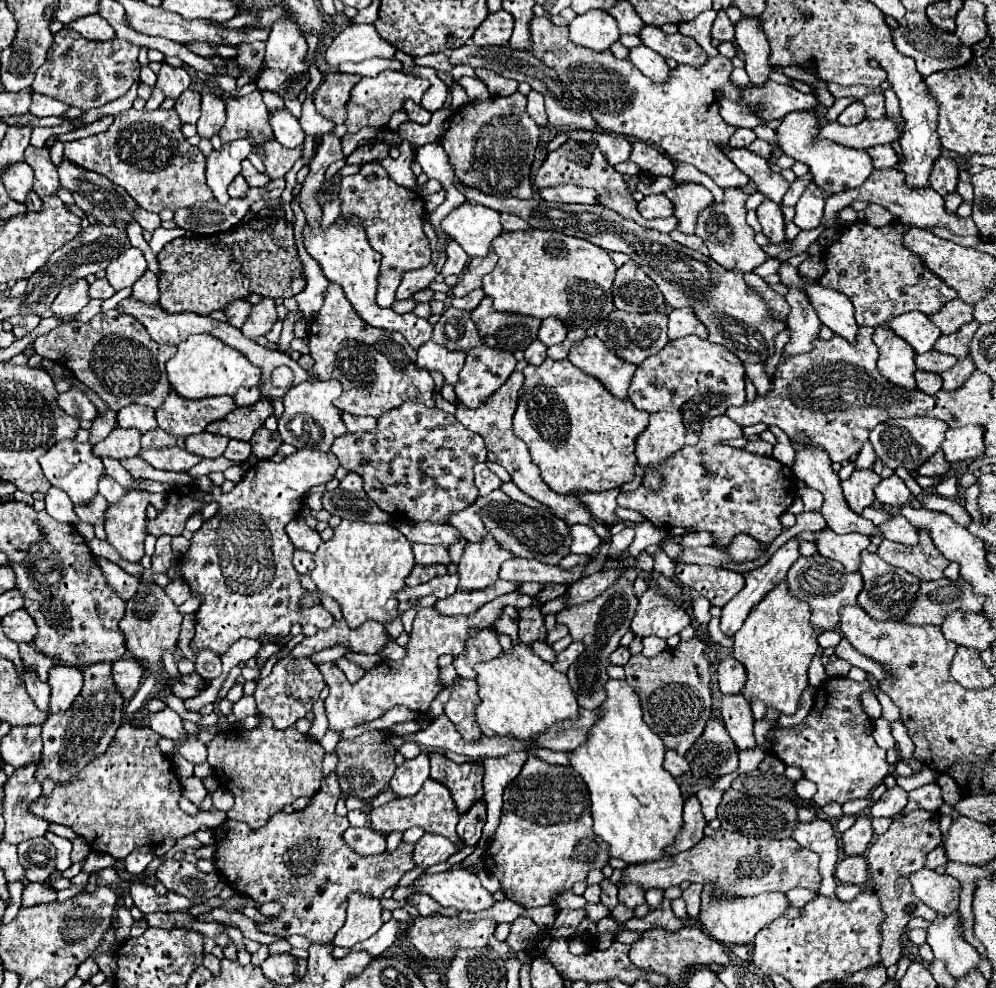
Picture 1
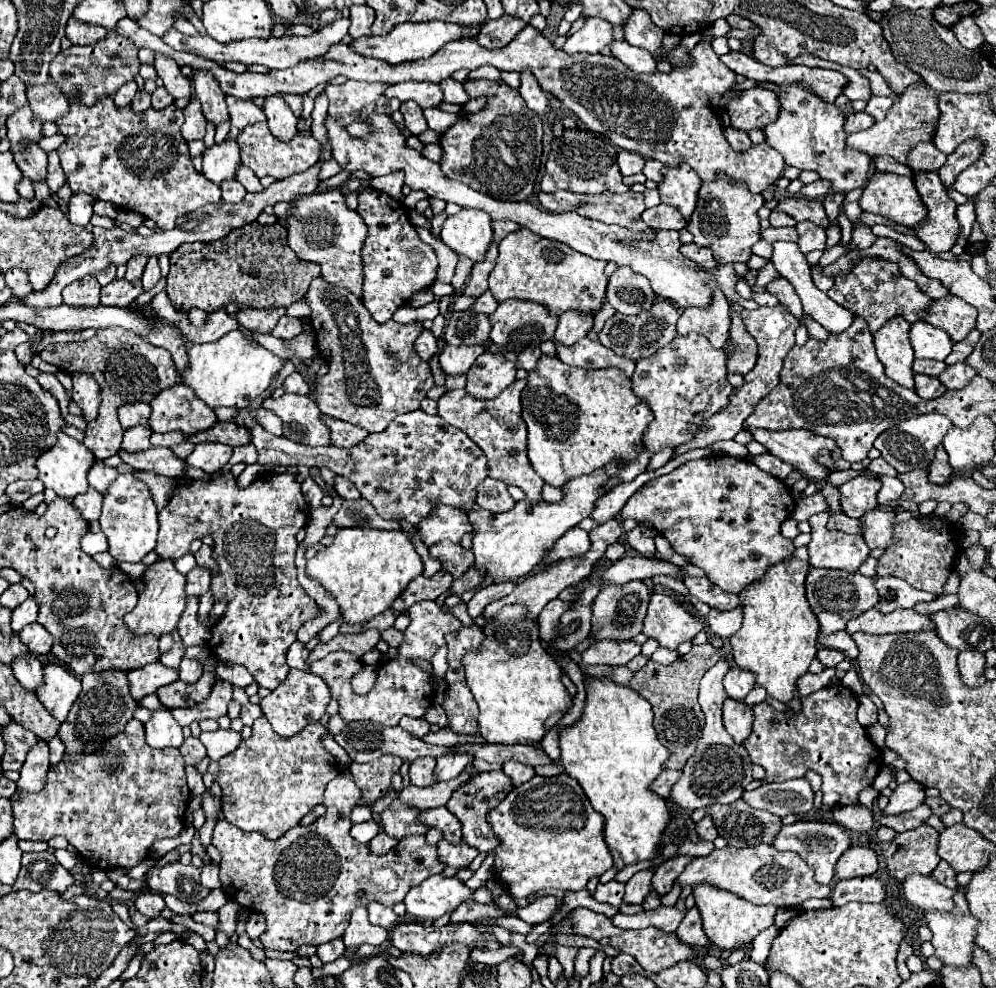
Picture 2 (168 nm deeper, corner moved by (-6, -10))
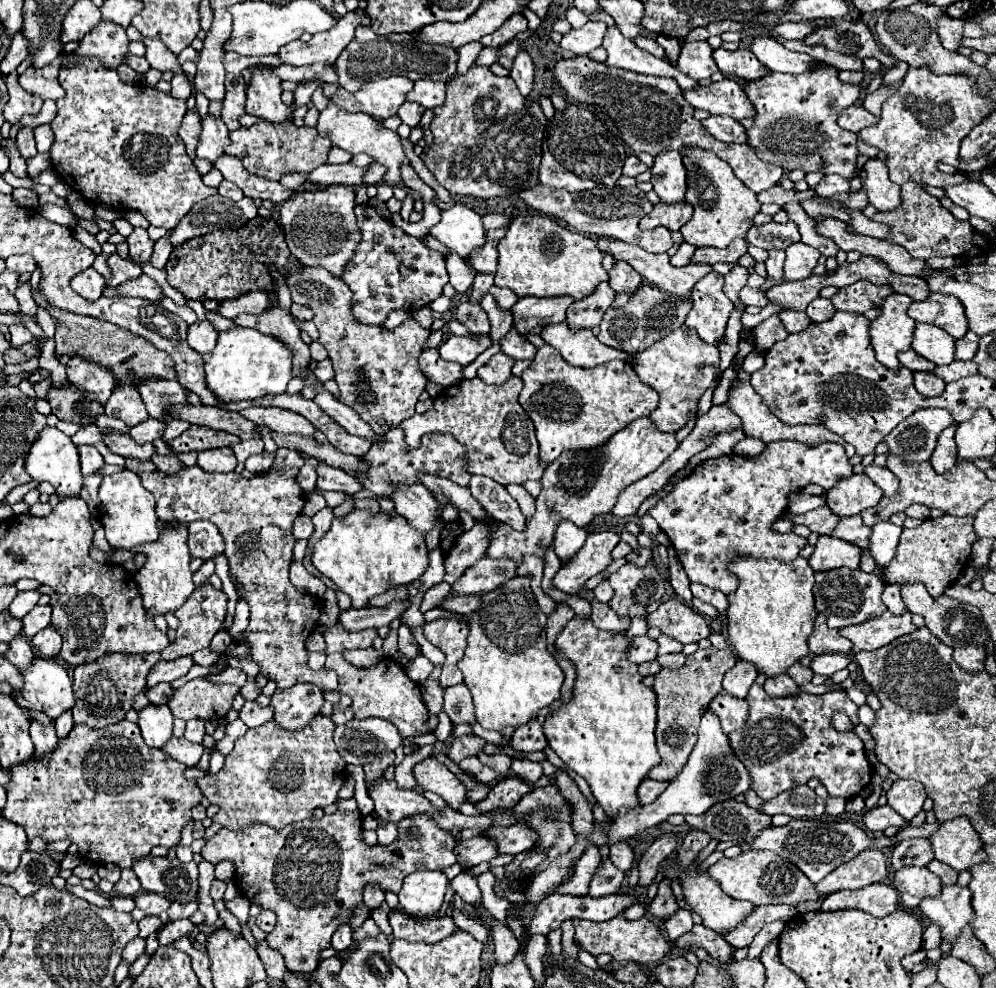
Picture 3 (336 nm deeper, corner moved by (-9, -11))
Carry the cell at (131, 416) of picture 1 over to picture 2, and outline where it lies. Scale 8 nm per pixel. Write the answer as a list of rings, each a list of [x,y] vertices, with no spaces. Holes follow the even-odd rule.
[[[127,403],[119,407],[119,423],[123,429],[131,429],[137,425],[149,425],[151,407],[149,403]]]

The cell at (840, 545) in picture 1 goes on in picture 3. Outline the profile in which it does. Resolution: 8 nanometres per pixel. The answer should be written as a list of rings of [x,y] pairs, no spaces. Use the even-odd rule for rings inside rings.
[[[818,536],[816,550],[808,558],[808,564],[814,572],[824,572],[840,566],[856,570],[860,564],[860,548],[832,536]]]

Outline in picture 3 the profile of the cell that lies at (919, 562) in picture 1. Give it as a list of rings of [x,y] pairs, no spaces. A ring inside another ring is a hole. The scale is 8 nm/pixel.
[[[944,514],[940,518],[928,518],[918,528],[904,528],[896,556],[888,566],[884,566],[884,578],[890,582],[922,582],[926,584],[930,596],[942,596],[944,588],[958,580],[962,570],[968,566],[968,556],[972,544],[978,540],[972,528],[974,516],[956,518]]]

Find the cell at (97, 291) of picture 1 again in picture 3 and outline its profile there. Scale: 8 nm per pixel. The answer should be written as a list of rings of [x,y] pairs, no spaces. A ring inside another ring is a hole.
[[[142,274],[136,280],[128,280],[120,288],[106,288],[104,296],[138,296],[138,298],[146,298],[146,300],[160,300],[160,298],[164,298],[164,292],[152,278]]]

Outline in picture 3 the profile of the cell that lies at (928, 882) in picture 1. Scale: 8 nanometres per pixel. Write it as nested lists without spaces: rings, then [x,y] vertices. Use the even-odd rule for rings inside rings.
[[[900,868],[894,874],[894,884],[892,884],[902,900],[902,906],[906,908],[916,908],[924,898],[936,896],[942,888],[940,878],[936,878],[928,868]]]

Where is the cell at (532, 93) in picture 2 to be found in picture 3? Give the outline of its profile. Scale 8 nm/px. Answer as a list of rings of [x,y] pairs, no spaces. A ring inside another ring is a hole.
[[[520,52],[520,56],[516,56],[512,70],[510,70],[510,76],[516,82],[518,90],[524,96],[528,96],[532,90],[532,82],[534,82],[534,64],[532,64],[528,52]]]

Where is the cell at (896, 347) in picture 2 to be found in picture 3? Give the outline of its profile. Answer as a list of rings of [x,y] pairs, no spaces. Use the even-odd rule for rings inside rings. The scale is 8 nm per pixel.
[[[890,294],[882,304],[882,314],[870,322],[870,344],[876,352],[876,360],[890,370],[900,366],[898,352],[910,348],[916,322],[906,314],[912,298],[904,294]]]

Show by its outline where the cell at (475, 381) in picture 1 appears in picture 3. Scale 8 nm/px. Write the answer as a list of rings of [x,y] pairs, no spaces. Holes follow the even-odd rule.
[[[498,352],[478,370],[478,378],[486,384],[504,384],[512,376],[512,366],[514,360],[504,352]]]

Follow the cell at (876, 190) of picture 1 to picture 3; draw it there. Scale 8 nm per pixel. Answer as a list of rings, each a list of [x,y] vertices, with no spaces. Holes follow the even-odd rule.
[[[872,158],[864,164],[866,170],[866,180],[864,188],[868,194],[868,202],[876,210],[894,210],[900,206],[900,186],[892,184],[888,178],[888,168],[884,166],[882,160]]]

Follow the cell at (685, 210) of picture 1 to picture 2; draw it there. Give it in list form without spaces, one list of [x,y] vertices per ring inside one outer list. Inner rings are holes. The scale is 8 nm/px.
[[[679,165],[677,169],[665,167],[665,179],[659,183],[661,203],[673,205],[689,221],[697,207],[697,191],[701,189],[699,175],[689,165]]]

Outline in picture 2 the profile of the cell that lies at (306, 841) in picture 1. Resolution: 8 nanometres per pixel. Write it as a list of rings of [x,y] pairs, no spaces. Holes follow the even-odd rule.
[[[341,771],[325,789],[325,801],[327,807],[325,815],[317,817],[315,823],[303,827],[295,825],[285,835],[281,835],[277,841],[265,839],[261,833],[247,833],[239,827],[233,827],[227,821],[217,821],[213,831],[213,845],[221,851],[221,873],[219,879],[223,883],[223,891],[227,899],[237,901],[241,907],[261,913],[265,917],[265,933],[259,937],[265,949],[275,951],[295,951],[301,945],[321,945],[329,943],[345,933],[345,927],[349,925],[349,915],[359,905],[369,905],[373,901],[393,907],[395,903],[401,903],[411,887],[425,881],[429,875],[437,875],[445,869],[445,865],[437,859],[437,847],[427,845],[423,835],[411,835],[397,843],[393,851],[387,855],[373,855],[367,845],[357,843],[351,835],[351,821],[349,813],[359,801],[359,787],[353,783],[353,777],[349,771]],[[301,893],[317,893],[301,901]]]

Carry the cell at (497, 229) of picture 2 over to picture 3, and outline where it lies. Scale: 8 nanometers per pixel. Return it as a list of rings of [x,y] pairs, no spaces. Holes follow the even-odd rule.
[[[490,212],[490,214],[482,216],[482,222],[484,222],[484,228],[486,230],[494,230],[494,228],[500,228],[500,226],[508,226],[510,224],[510,218],[504,216],[504,214]]]

